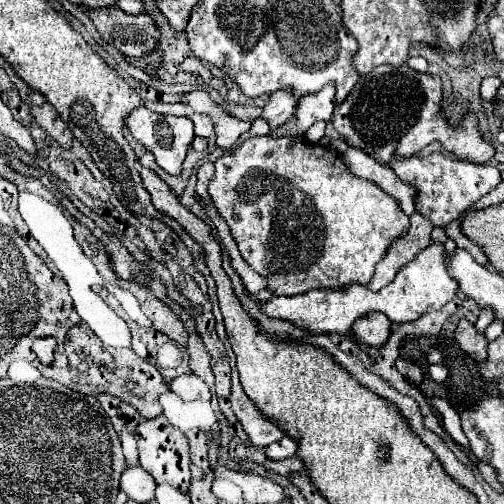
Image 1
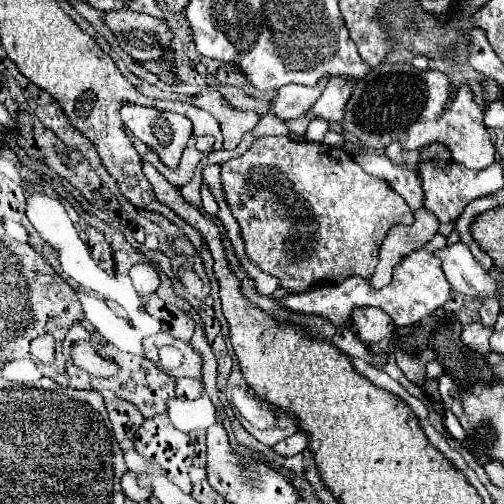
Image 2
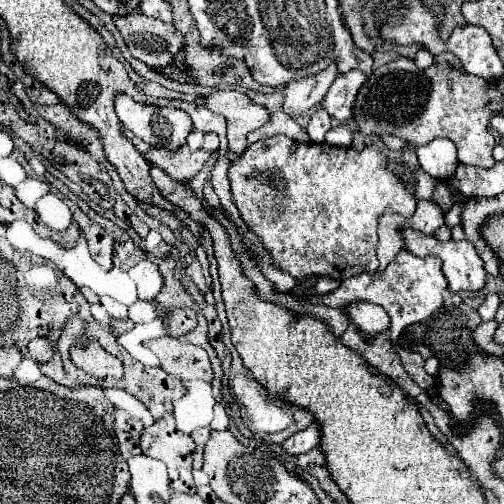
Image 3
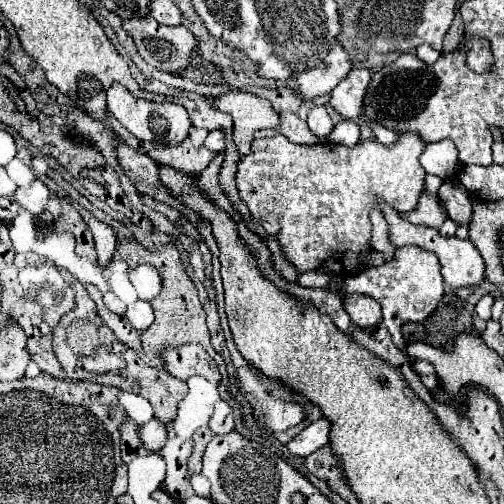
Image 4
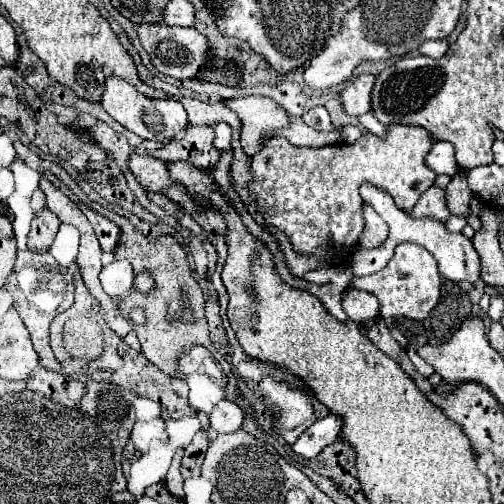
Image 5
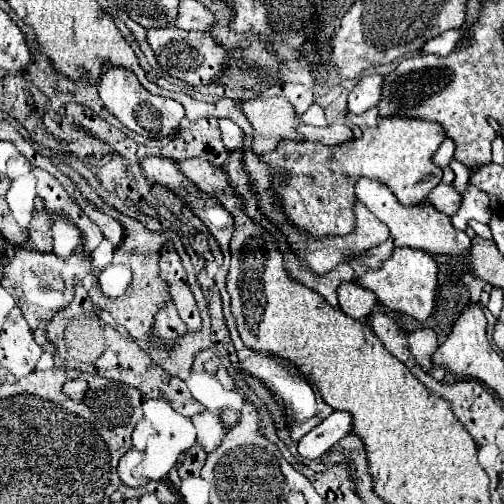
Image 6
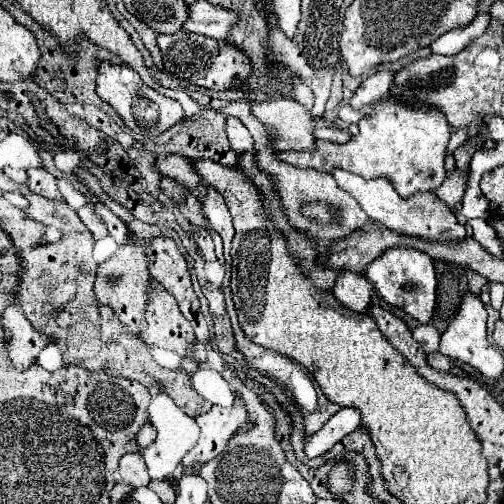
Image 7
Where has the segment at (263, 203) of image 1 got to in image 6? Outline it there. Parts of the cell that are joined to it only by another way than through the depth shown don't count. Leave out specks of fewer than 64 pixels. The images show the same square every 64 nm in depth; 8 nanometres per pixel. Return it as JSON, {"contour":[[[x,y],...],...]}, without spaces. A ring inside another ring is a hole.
{"contour":[[[380,116],[378,126],[364,126],[362,136],[356,140],[336,146],[320,142],[280,144],[278,150],[264,154],[262,160],[266,160],[274,172],[292,172],[292,180],[278,190],[278,198],[294,226],[320,238],[326,234],[352,232],[352,204],[356,198],[352,184],[358,176],[384,182],[400,204],[412,206],[424,200],[442,180],[442,168],[434,164],[432,158],[444,140],[444,128],[436,122],[404,116]]]}

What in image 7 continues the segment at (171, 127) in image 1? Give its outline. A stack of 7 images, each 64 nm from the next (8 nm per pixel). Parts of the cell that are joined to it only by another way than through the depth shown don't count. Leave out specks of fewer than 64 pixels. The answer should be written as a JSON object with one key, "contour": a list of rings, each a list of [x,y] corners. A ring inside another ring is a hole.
{"contour":[[[98,60],[96,62],[96,94],[106,100],[124,120],[124,124],[142,136],[158,136],[164,130],[168,130],[172,124],[176,124],[178,120],[184,118],[184,110],[180,106],[180,102],[162,96],[160,92],[152,90],[150,86],[146,86],[140,78],[138,72],[134,72],[132,68],[120,66],[120,64],[112,64],[108,60]]]}

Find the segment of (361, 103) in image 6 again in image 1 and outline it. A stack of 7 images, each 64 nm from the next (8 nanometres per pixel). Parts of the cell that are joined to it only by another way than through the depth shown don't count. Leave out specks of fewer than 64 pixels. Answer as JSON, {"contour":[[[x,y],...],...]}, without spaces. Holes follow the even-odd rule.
{"contour":[[[326,84],[318,94],[308,94],[300,100],[300,108],[296,110],[298,126],[302,132],[306,132],[316,120],[330,122],[334,118],[336,110],[336,86]]]}

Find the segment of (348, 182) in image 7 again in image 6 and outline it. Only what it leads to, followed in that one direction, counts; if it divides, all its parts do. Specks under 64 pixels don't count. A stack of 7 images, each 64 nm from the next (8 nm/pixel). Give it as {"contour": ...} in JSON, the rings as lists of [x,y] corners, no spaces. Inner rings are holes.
{"contour":[[[358,178],[354,182],[354,188],[356,188],[356,198],[378,218],[382,220],[388,228],[390,228],[390,238],[386,240],[386,244],[380,244],[380,246],[374,246],[364,258],[356,260],[352,266],[354,266],[354,272],[360,276],[364,274],[366,270],[370,268],[378,268],[382,260],[386,260],[390,254],[392,254],[392,248],[398,248],[398,246],[410,246],[410,248],[420,248],[420,250],[426,250],[430,254],[464,254],[468,252],[470,248],[470,238],[466,236],[466,232],[462,230],[456,230],[450,222],[450,216],[436,210],[432,204],[428,202],[420,202],[416,206],[404,206],[396,200],[396,196],[392,196],[390,188],[386,188],[386,184],[378,182],[378,180],[370,180],[370,178]]]}

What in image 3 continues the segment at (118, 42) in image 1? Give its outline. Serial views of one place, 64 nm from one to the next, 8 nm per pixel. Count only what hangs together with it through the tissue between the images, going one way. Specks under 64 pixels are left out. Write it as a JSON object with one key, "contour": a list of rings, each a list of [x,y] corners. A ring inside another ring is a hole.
{"contour":[[[144,14],[114,18],[134,58],[152,68],[166,68],[174,62],[176,54],[186,46],[186,36],[172,24],[148,18]]]}

